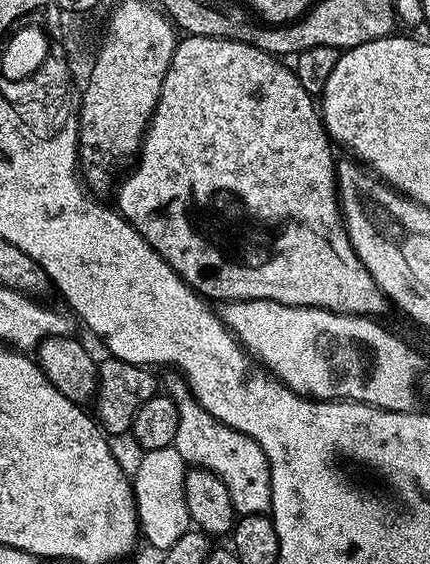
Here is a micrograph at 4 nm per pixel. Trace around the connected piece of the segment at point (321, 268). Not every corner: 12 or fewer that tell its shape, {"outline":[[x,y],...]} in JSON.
{"outline":[[174,49],[116,209],[203,298],[380,316],[315,99]]}

